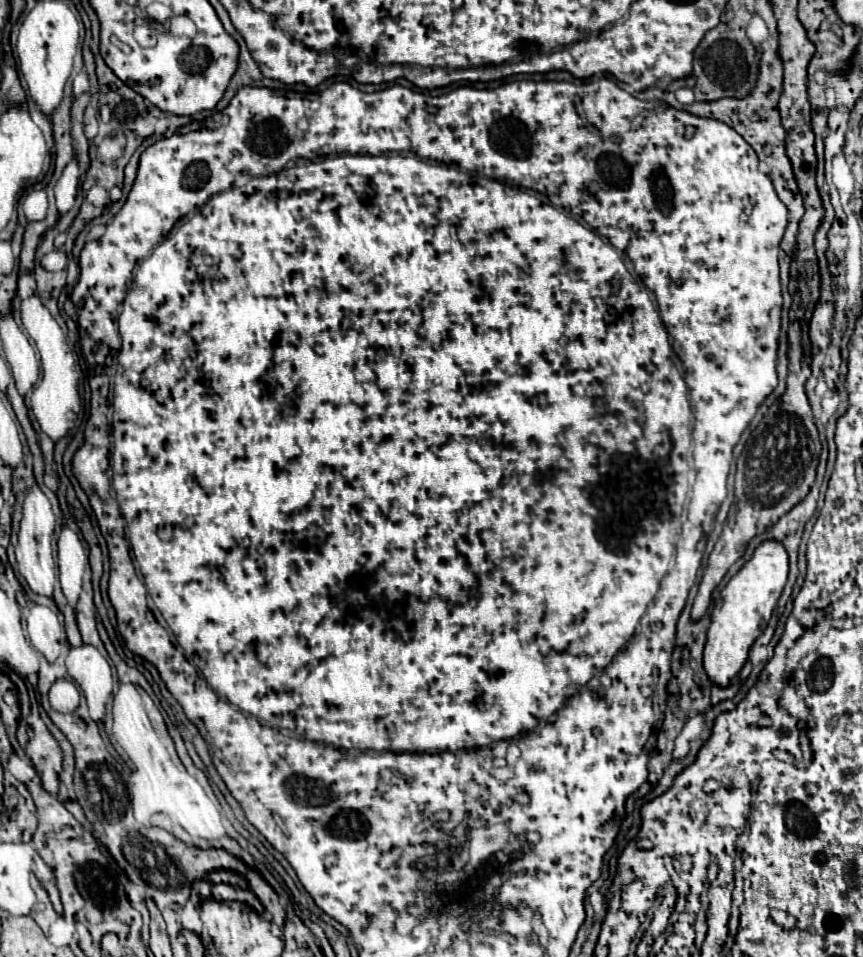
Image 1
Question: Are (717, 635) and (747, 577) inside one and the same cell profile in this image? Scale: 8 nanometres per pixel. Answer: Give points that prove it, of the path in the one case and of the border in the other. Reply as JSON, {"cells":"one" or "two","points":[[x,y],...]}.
{"cells":"one","points":[[741,605]]}

